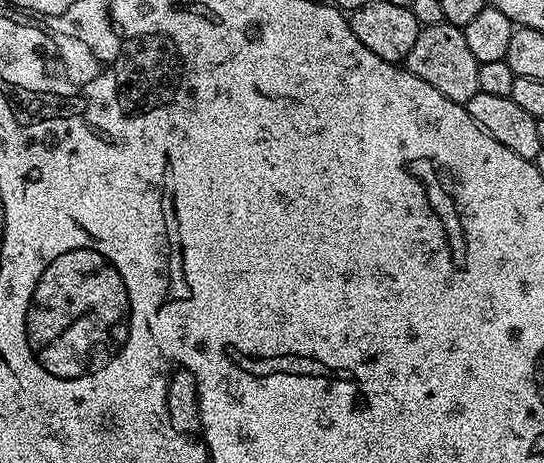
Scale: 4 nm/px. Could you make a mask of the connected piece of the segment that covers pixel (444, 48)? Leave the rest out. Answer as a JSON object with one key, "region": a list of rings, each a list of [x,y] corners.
{"region":[[[444,23],[422,26],[409,51],[405,67],[417,75],[417,79],[425,79],[429,87],[437,87],[441,95],[453,99],[458,105],[466,105],[469,99],[473,99],[473,95],[480,93],[477,83],[479,61],[473,59],[473,51],[469,51],[469,43],[465,43],[463,30],[456,25]]]}

